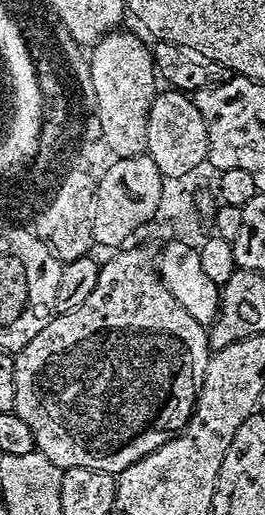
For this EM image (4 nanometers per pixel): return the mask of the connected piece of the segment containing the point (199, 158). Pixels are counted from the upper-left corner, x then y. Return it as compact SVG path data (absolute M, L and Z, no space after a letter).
M172 88L166 92L156 92L147 112L146 156L157 163L164 178L191 175L199 164L207 161L205 119L201 119L201 111L197 111L194 100L186 92Z

